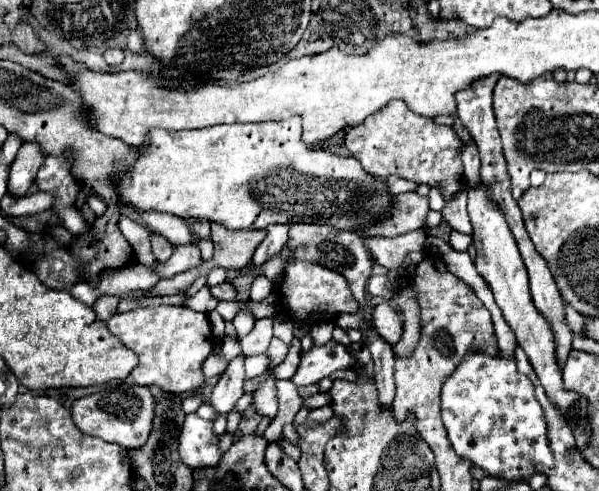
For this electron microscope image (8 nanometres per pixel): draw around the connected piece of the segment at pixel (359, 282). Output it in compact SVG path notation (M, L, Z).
M295 223L291 227L291 245L295 245L293 255L287 259L287 263L293 263L293 259L311 259L315 263L323 263L325 267L331 267L333 271L339 271L341 275L345 275L347 283L351 285L353 297L359 301L359 311L354 314L342 314L335 317L336 326L342 329L361 329L363 325L363 311L365 311L365 285L367 279L371 277L371 269L373 269L373 255L371 251L365 247L363 237L359 237L357 233L351 231L335 231L335 227L329 225L319 225L319 223Z

